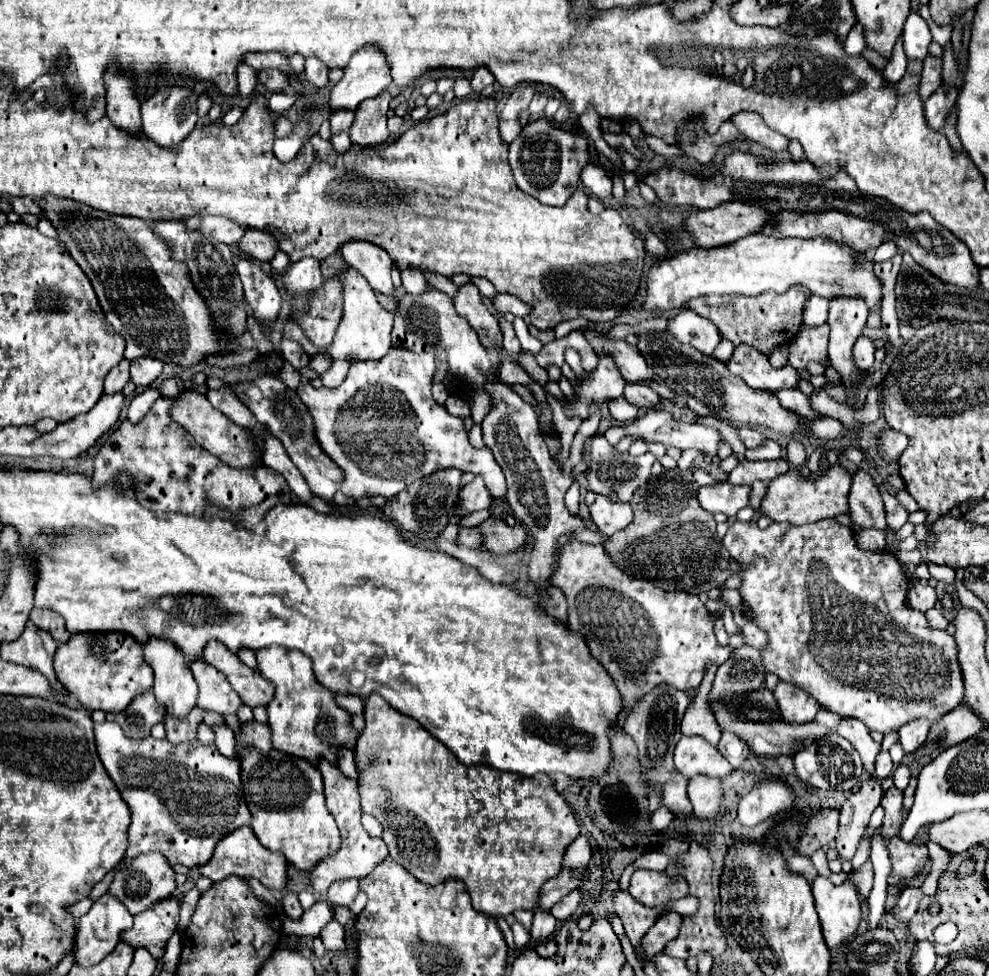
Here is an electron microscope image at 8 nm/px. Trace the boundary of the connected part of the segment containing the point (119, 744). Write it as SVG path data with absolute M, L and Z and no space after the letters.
M115 722L95 724L95 742L97 754L107 770L107 774L117 784L123 800L131 810L131 826L129 826L129 848L125 858L135 858L139 854L161 852L167 862L183 864L187 868L207 864L213 856L217 842L231 834L233 830L251 824L251 812L245 804L243 786L241 786L241 764L237 758L225 758L211 744L205 746L199 740L169 744L169 740L157 740L153 736L145 738L127 738L123 728Z

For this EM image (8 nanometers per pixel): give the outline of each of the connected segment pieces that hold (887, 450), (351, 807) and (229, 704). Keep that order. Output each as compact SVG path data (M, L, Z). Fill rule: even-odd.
M885 428L885 430L879 432L877 450L879 450L883 460L897 462L905 448L907 448L907 436L905 434L901 434L897 430L891 430L891 428Z
M327 760L319 762L319 770L323 774L323 782L325 782L327 808L333 814L333 818L339 826L339 832L341 832L341 848L335 854L319 860L311 870L311 888L313 888L313 892L317 892L325 898L331 882L341 880L341 878L363 878L373 872L373 868L379 866L387 858L387 848L381 838L371 838L365 832L365 828L361 826L361 804L359 804L359 796L357 796L357 784L351 778L343 776L341 770L337 766L329 764Z
M197 658L191 662L191 672L199 684L197 706L215 710L217 714L235 714L237 708L243 704L239 694L225 680L225 676L211 664Z

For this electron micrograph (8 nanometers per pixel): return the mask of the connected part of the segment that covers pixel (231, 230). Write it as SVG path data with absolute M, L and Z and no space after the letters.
M203 216L203 226L199 228L203 236L209 236L211 240L223 242L223 244L235 244L245 234L245 228L235 224L233 220L227 220L225 216Z

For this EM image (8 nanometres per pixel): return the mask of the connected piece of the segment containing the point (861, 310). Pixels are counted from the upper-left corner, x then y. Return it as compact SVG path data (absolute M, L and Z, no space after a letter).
M841 298L841 300L831 300L831 310L829 310L829 326L831 326L831 336L829 336L829 360L831 366L839 372L839 380L845 388L845 392L849 396L855 396L857 390L865 384L867 376L863 376L863 370L859 370L855 366L853 360L853 344L857 340L857 336L863 332L865 322L867 322L867 314L869 310L865 308L863 300L849 300L849 298Z

